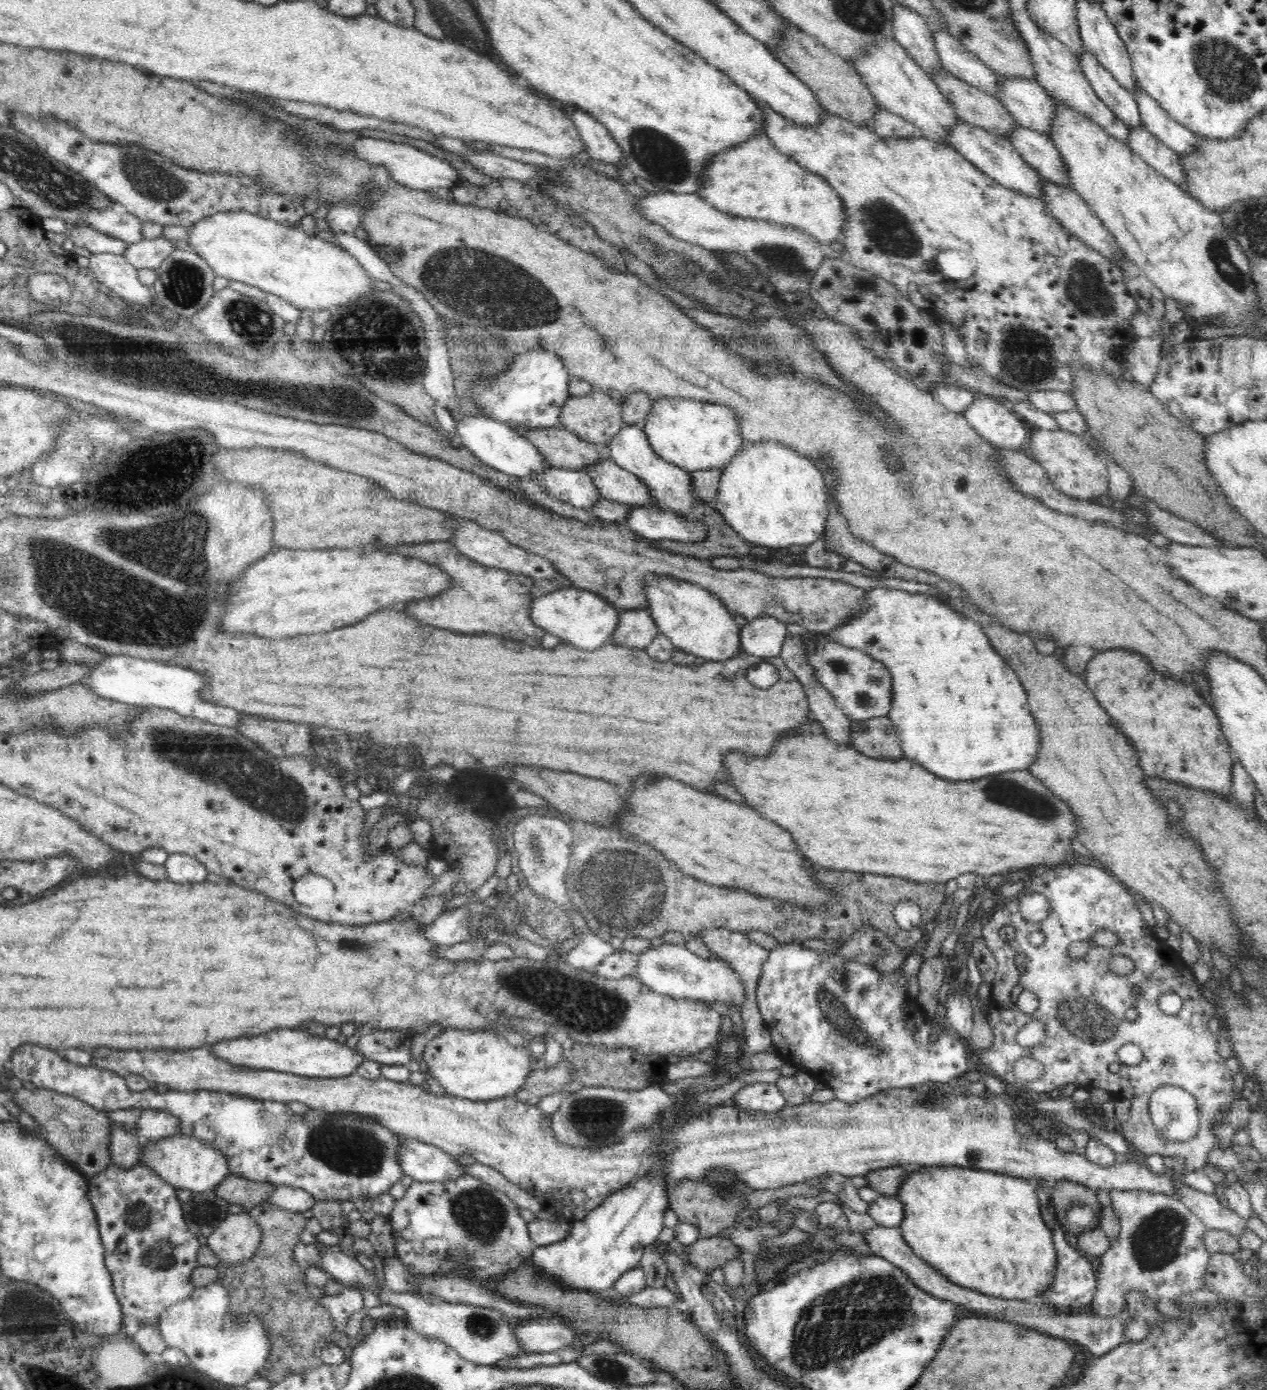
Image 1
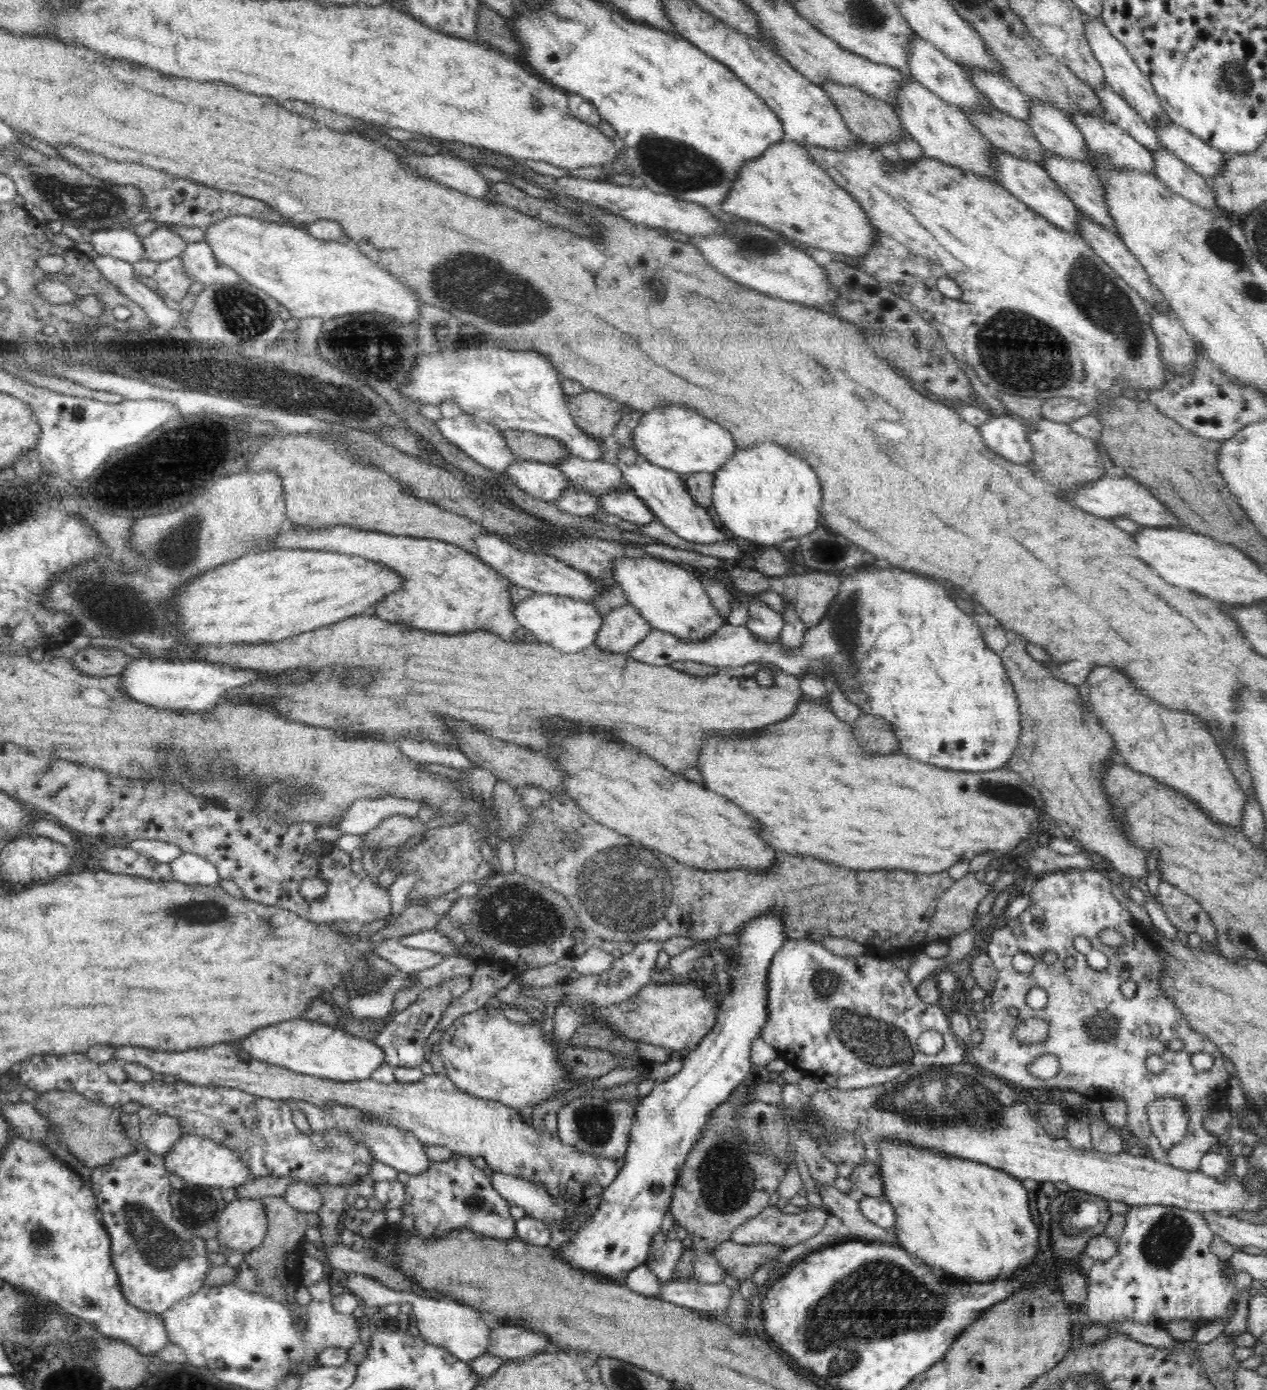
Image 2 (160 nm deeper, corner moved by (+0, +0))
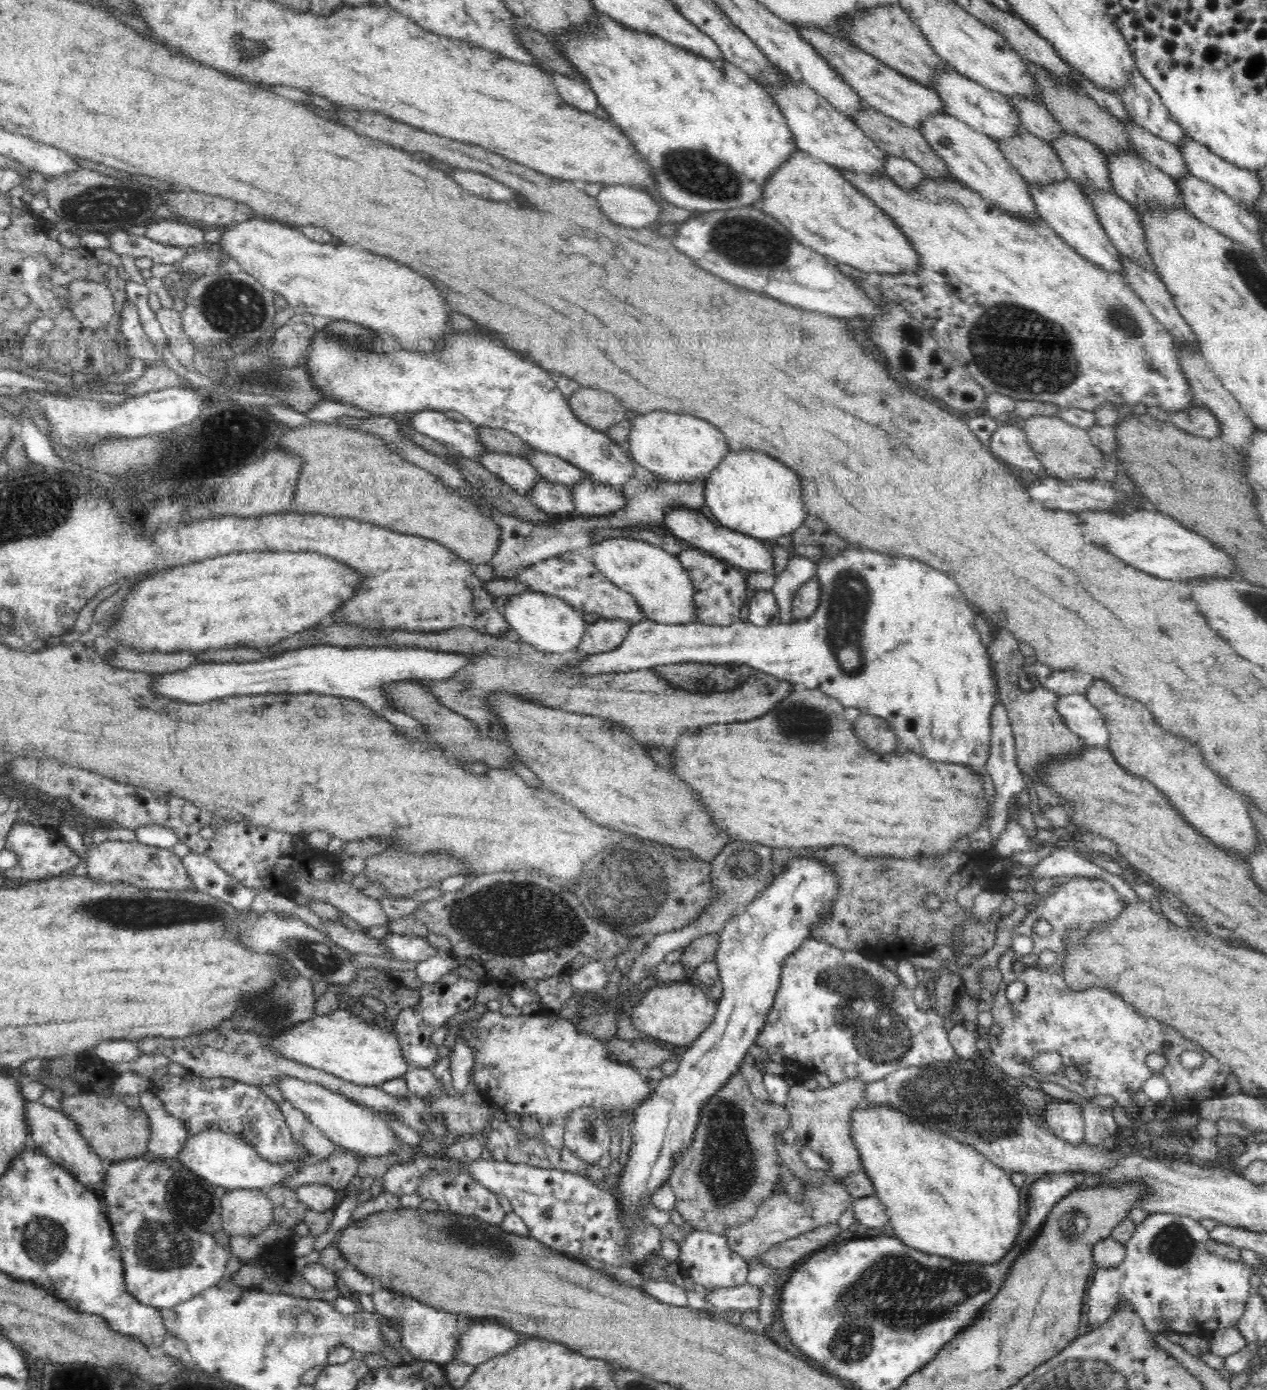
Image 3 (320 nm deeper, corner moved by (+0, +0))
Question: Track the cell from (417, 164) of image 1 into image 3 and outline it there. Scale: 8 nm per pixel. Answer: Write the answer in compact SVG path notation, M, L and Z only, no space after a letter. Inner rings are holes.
M452 167L452 172L449 176L460 184L466 192L472 192L476 196L484 196L484 198L490 198L490 200L496 200L496 202L520 202L517 198L515 191L509 186L486 176L485 174L470 171L460 170Z

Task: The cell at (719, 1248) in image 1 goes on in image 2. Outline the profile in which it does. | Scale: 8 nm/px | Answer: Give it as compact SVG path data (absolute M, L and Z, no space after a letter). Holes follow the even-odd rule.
M728 1240L714 1249L714 1257L720 1261L726 1274L741 1282L753 1277L762 1264L778 1258L785 1249L780 1245L742 1245Z

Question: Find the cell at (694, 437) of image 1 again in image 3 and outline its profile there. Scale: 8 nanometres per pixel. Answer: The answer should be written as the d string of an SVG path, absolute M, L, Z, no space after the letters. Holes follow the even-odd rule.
M664 410L637 416L631 421L627 438L630 454L636 464L650 470L660 481L676 483L704 480L728 454L724 434L706 420Z

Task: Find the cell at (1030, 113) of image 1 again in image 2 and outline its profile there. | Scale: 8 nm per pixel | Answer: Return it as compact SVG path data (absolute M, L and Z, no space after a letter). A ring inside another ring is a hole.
M1030 97L1030 129L1040 144L1052 154L1086 162L1090 151L1080 129L1057 107Z

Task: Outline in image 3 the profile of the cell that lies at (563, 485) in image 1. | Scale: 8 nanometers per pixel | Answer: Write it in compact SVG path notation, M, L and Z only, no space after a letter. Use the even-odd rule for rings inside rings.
M484 453L476 458L480 464L510 485L519 495L525 495L538 482L544 481L534 466L523 456L504 453Z

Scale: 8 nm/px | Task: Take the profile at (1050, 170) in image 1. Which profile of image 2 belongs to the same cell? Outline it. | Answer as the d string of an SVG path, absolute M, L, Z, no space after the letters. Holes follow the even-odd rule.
M1047 151L1042 167L1090 221L1098 222L1098 225L1116 232L1114 218L1110 215L1105 200L1104 185L1098 173L1094 173L1088 163L1070 160Z

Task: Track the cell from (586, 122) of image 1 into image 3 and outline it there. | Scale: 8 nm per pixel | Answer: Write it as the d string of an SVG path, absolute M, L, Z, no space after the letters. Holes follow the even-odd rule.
M558 73L550 74L562 100L576 109L592 113L598 106L596 93L582 79Z

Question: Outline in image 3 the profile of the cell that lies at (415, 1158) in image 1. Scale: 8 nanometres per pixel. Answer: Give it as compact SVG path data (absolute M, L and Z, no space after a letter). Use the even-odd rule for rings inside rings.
M280 1077L273 1085L282 1092L284 1100L288 1100L294 1108L302 1110L306 1119L318 1127L337 1146L342 1146L342 1148L364 1155L364 1157L380 1157L392 1154L396 1150L396 1146L400 1145L400 1138L395 1135L386 1122L385 1113L370 1110L340 1093L298 1078Z

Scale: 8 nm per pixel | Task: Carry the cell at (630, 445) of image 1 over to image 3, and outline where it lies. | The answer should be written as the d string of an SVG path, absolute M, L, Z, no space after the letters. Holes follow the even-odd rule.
M672 506L666 510L664 526L687 546L698 548L712 554L716 559L727 560L730 564L744 570L756 572L774 572L774 557L765 541L726 528L713 520L705 510Z

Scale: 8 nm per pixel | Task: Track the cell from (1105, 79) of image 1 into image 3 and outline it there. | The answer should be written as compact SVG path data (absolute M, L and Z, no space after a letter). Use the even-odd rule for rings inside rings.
M1130 118L1124 124L1124 131L1128 133L1130 141L1136 151L1148 162L1154 163L1175 181L1189 174L1186 161L1179 148L1163 138L1148 132Z

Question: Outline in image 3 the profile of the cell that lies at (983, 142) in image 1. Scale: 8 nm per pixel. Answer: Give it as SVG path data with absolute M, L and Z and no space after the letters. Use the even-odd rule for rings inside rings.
M1070 178L1064 182L1054 184L1031 184L1028 182L1028 189L1037 207L1039 216L1047 222L1064 241L1072 248L1075 248L1088 261L1102 267L1110 273L1122 275L1124 269L1123 260L1118 249L1110 243L1102 224L1100 224L1096 210L1089 202L1080 186Z

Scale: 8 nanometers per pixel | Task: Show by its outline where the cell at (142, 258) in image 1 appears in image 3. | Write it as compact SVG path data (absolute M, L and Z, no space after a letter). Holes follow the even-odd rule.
M153 220L147 227L145 237L173 247L202 245L207 228L183 223L180 220Z

